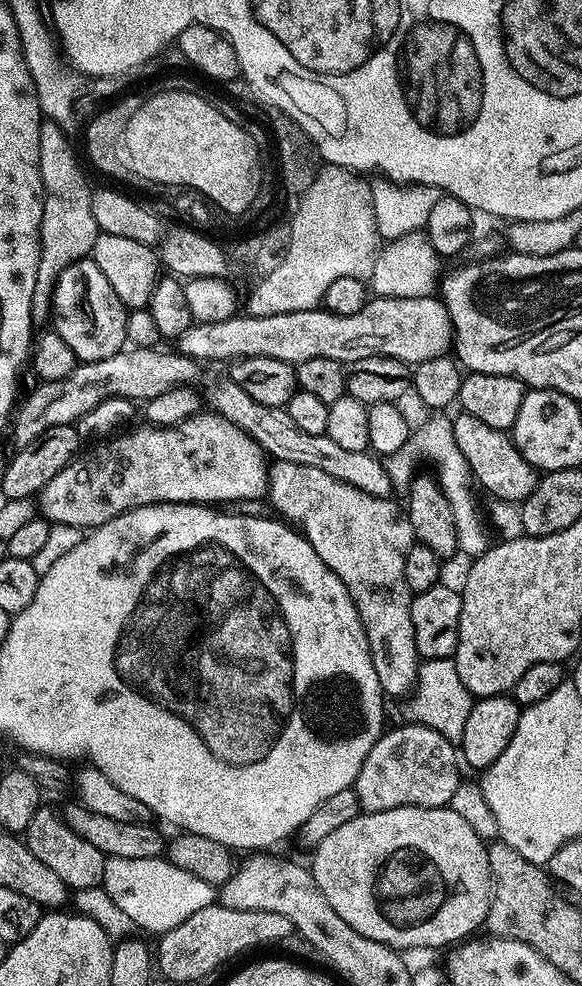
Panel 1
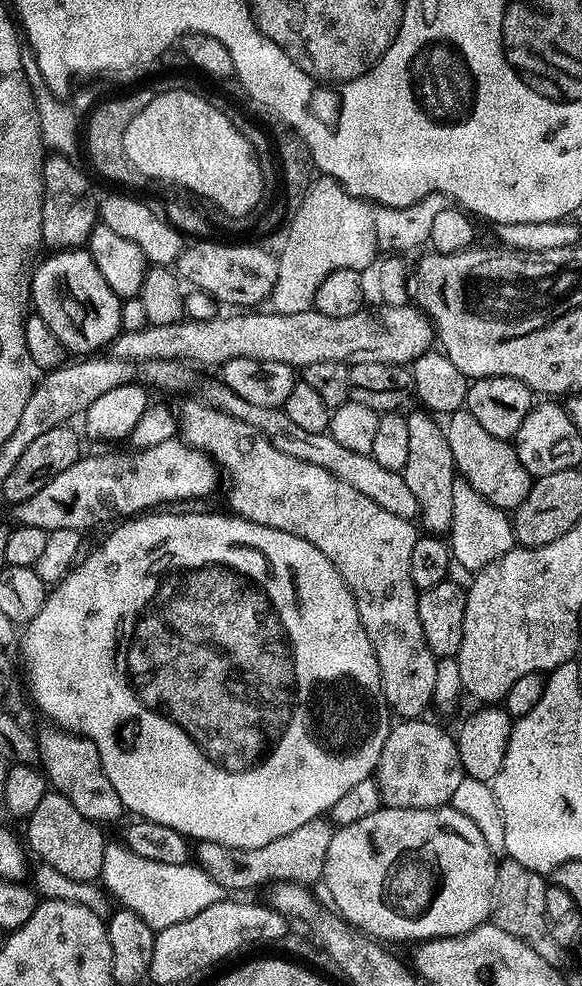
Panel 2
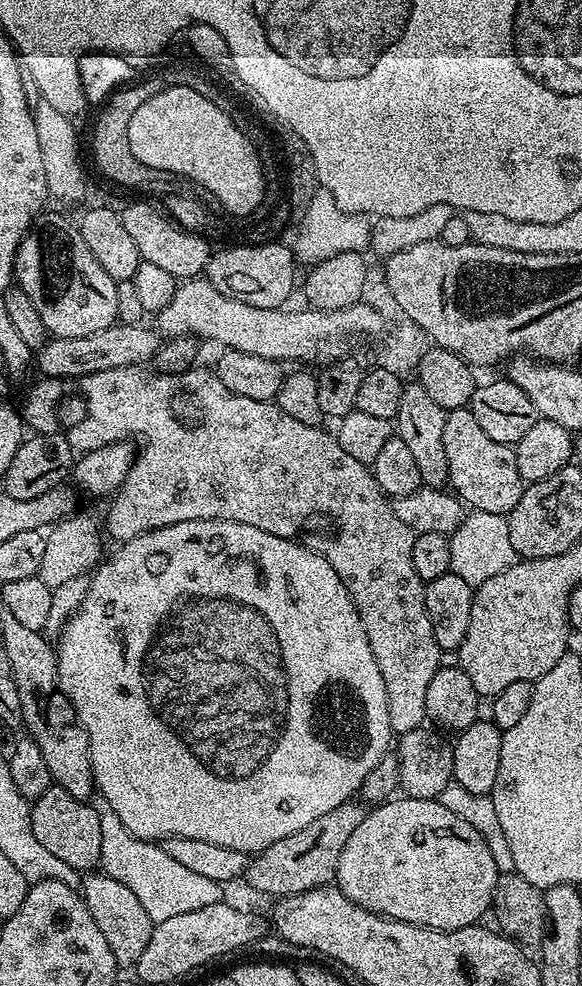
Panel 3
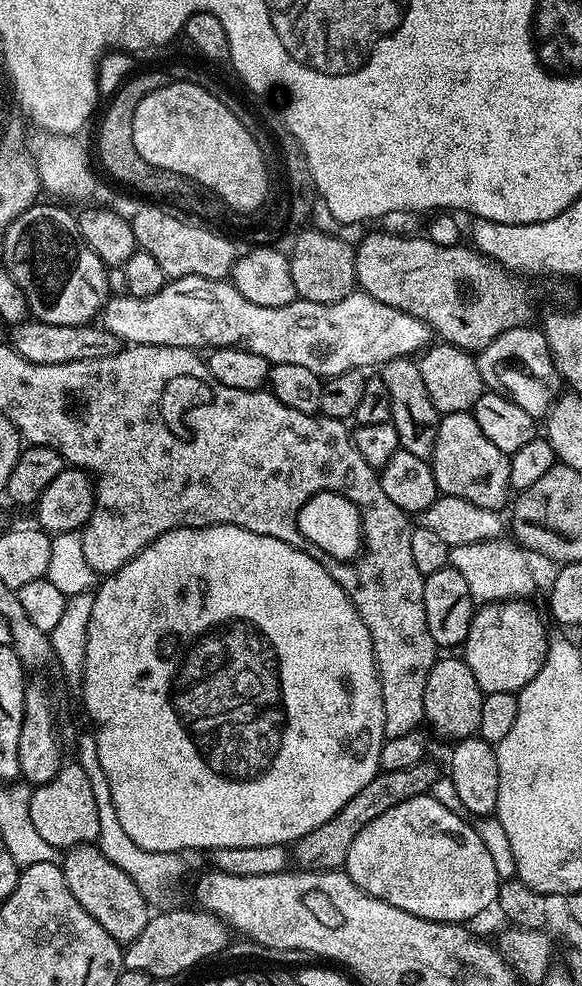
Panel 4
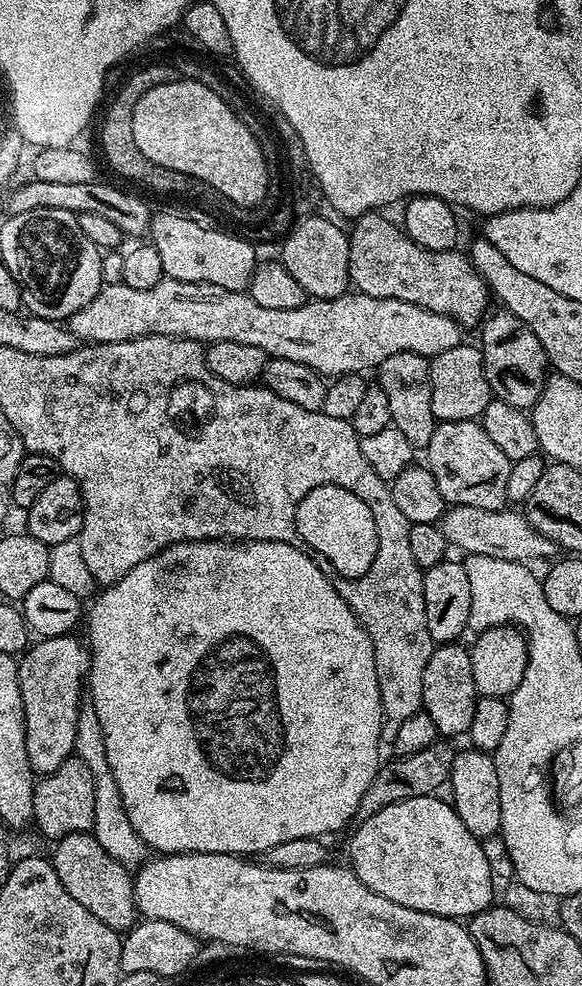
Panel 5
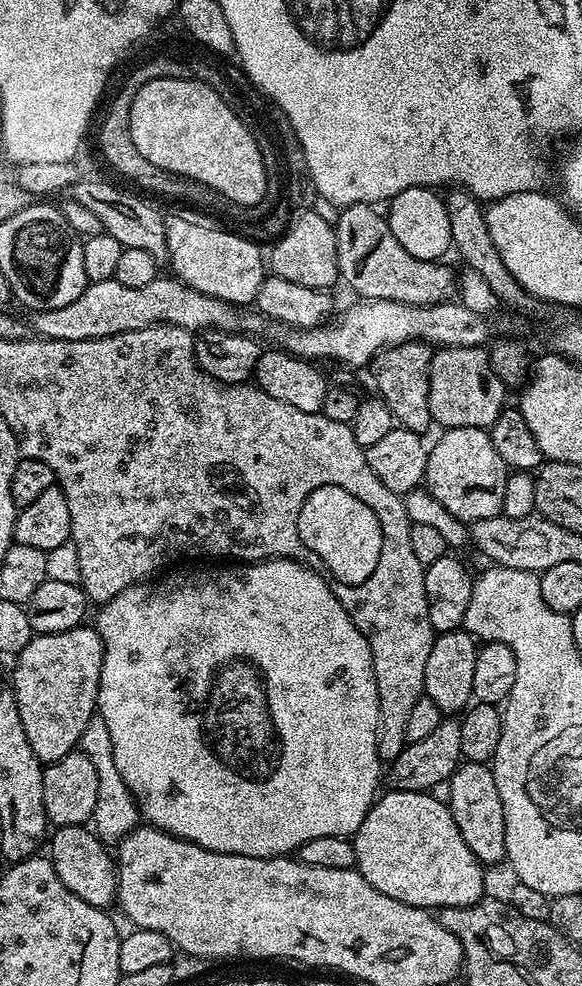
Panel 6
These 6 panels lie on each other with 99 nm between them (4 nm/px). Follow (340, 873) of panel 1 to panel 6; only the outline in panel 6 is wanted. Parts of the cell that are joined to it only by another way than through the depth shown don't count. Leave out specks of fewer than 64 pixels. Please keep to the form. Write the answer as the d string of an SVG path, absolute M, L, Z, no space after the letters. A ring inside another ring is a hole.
M426 792L385 793L373 803L354 833L355 871L374 890L386 894L386 898L406 902L406 906L439 910L478 903L485 895L485 869L466 846L451 808Z

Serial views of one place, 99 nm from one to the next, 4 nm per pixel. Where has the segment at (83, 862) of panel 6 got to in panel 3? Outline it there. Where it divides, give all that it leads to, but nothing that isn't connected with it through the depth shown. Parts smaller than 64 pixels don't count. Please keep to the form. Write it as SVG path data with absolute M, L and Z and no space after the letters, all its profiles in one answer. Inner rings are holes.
M92 870L83 877L82 895L98 930L102 930L106 943L110 945L110 954L114 954L117 965L121 969L131 969L142 958L142 950L150 943L150 934L154 922L138 897L118 882L118 878L110 878L103 870Z

